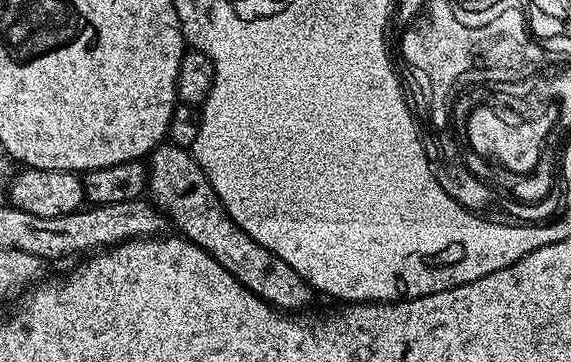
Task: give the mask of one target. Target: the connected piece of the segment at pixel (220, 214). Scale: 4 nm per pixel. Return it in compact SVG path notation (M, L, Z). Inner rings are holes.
M168 145L157 146L146 159L147 193L156 209L171 225L173 222L180 229L177 231L183 237L217 258L222 268L226 268L226 272L233 274L247 290L257 294L264 302L285 312L300 312L296 310L310 305L314 291L308 281L298 276L298 272L294 272L294 268L290 268L286 260L262 248L262 244L255 242L228 215L222 200L218 200L218 192L214 192L206 172L202 172L202 168L185 147L183 150L180 146Z

